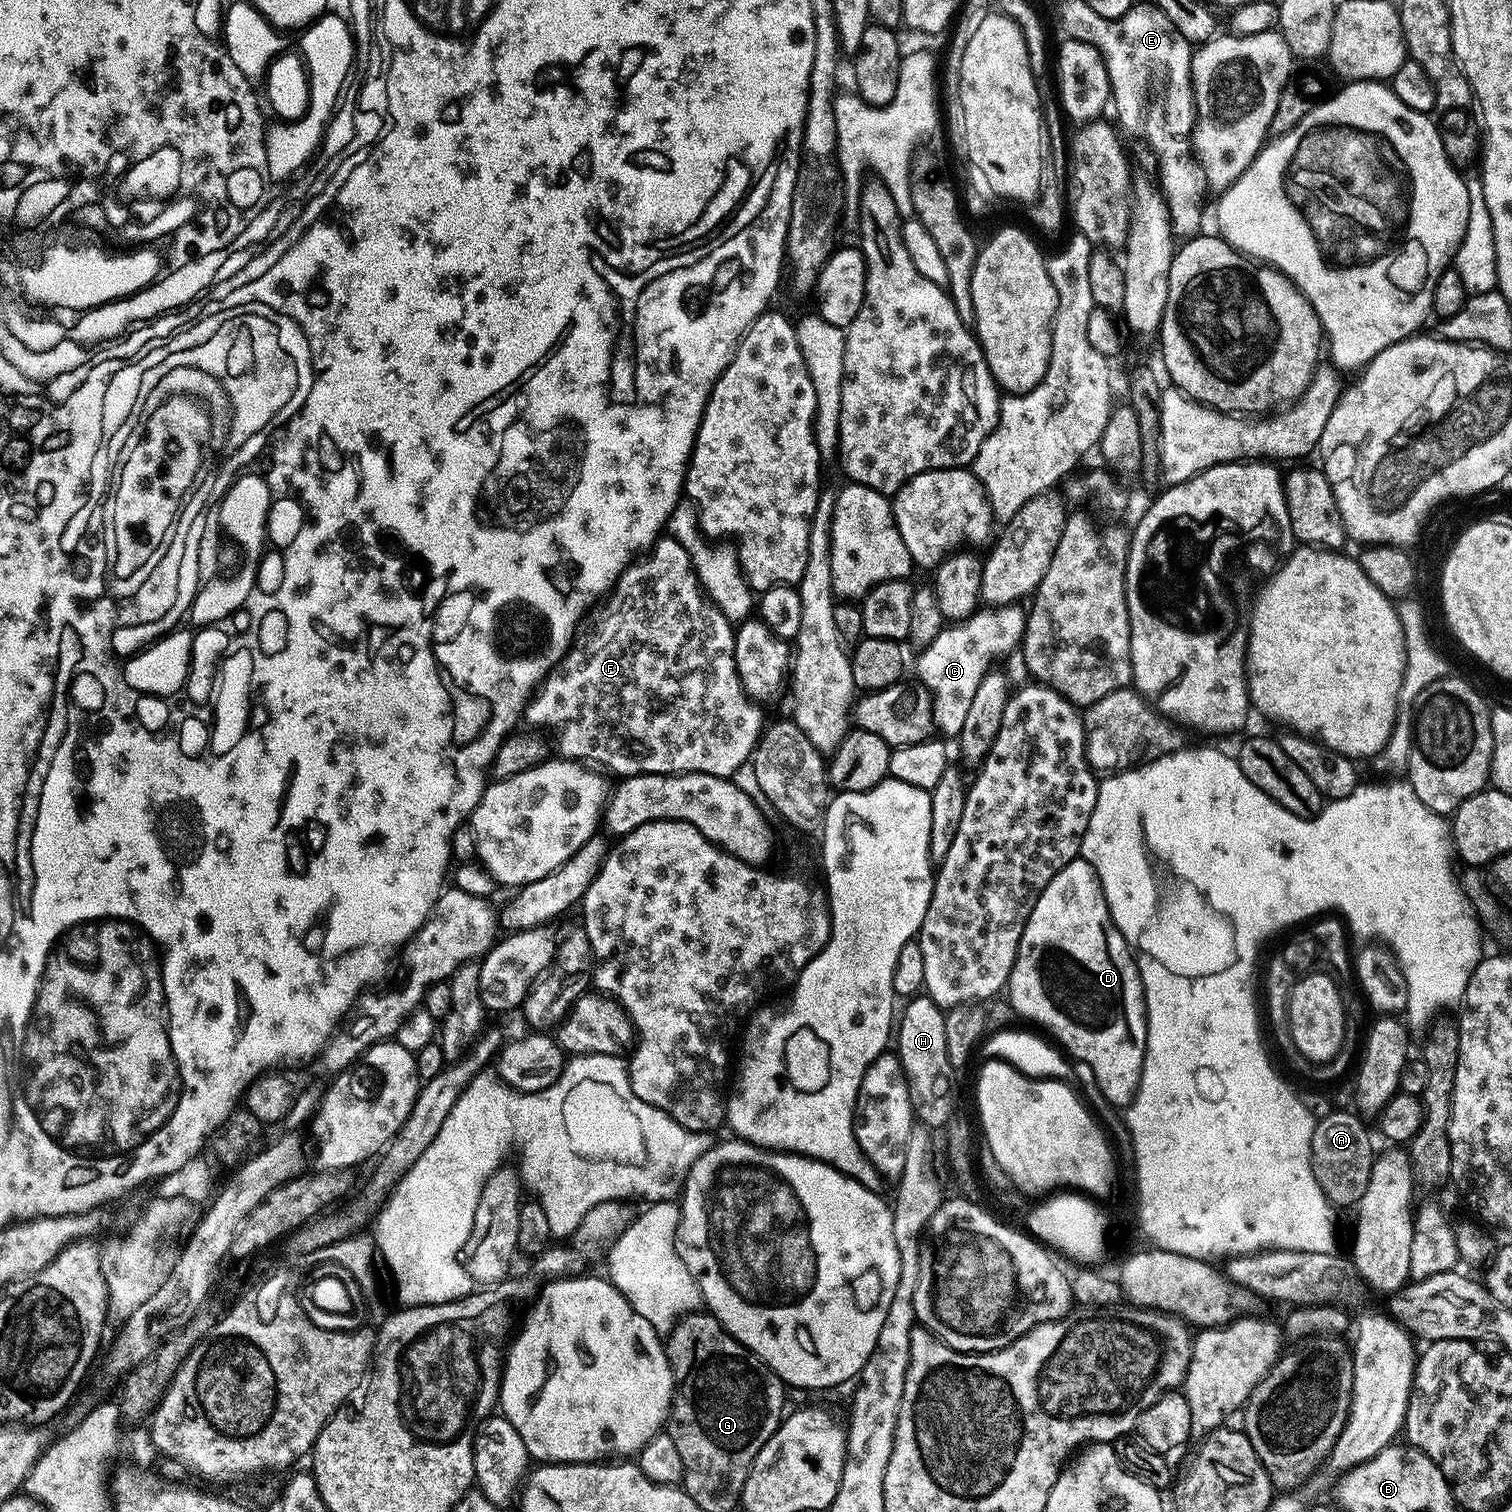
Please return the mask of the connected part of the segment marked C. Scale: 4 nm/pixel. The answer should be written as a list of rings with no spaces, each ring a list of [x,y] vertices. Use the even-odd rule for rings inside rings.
[[[1018,606],[982,608],[967,620],[943,627],[938,636],[919,651],[916,674],[931,698],[933,727],[943,737],[956,738],[971,707],[978,685],[988,671],[991,662],[1007,657],[1021,645],[1027,615]]]

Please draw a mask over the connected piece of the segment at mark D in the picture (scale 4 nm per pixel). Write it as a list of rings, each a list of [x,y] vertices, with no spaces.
[[[1072,860],[1042,890],[1022,930],[1006,999],[1017,1017],[1041,1024],[1073,1061],[1086,1062],[1113,1106],[1131,1104],[1144,1065],[1148,1029],[1144,987],[1135,955],[1110,918],[1090,862]]]

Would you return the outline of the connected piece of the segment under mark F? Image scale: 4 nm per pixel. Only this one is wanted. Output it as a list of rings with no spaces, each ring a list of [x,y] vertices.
[[[657,539],[648,555],[640,558],[645,558],[645,560],[637,559],[625,568],[624,573],[616,579],[615,584],[607,593],[606,599],[599,605],[601,608],[596,620],[590,621],[588,629],[585,632],[583,629],[573,639],[564,656],[540,681],[534,695],[524,705],[523,723],[525,725],[528,723],[532,728],[545,728],[546,731],[552,732],[552,740],[556,743],[557,750],[560,751],[557,753],[563,759],[587,762],[600,770],[609,768],[610,771],[617,772],[617,777],[620,778],[626,776],[682,776],[687,772],[725,778],[735,777],[739,767],[748,762],[755,753],[756,742],[766,727],[766,719],[764,720],[763,714],[760,713],[761,705],[748,695],[748,691],[738,678],[738,670],[734,662],[736,634],[733,621],[727,620],[719,608],[708,599],[704,589],[700,587],[700,579],[696,577],[696,569],[692,566],[688,551],[677,540]]]

